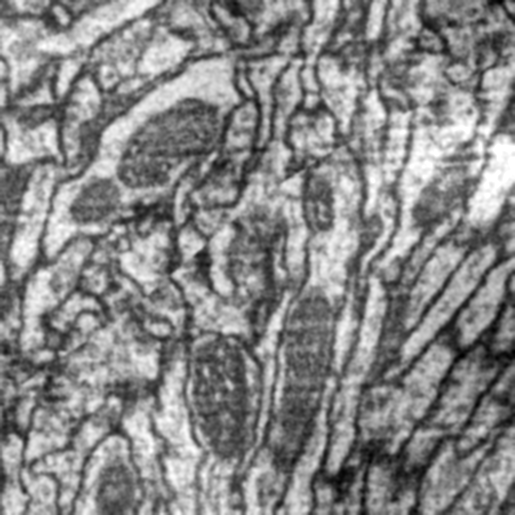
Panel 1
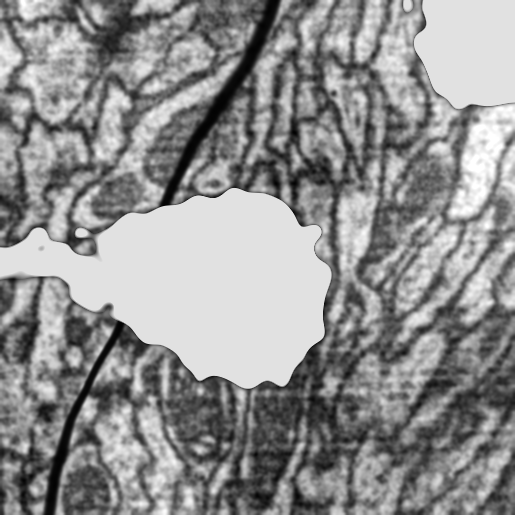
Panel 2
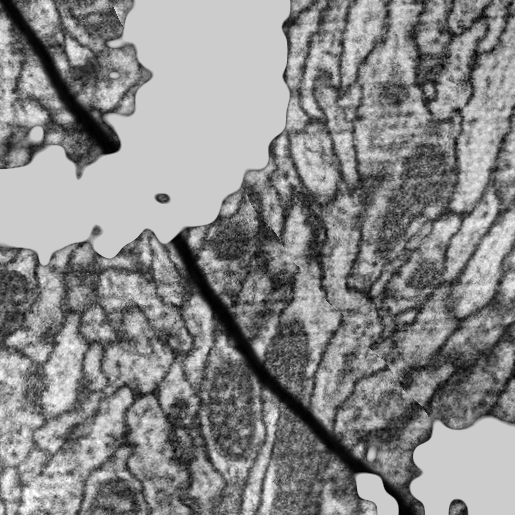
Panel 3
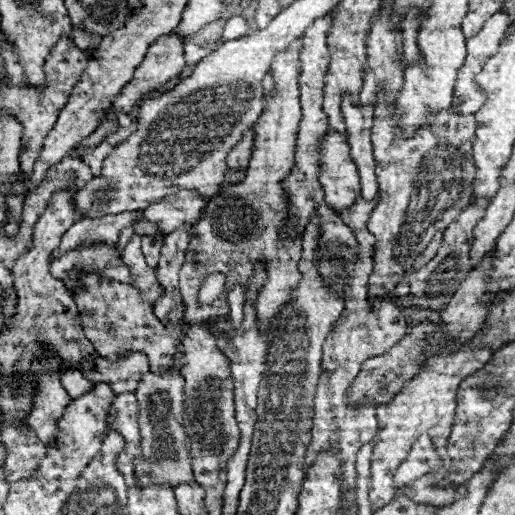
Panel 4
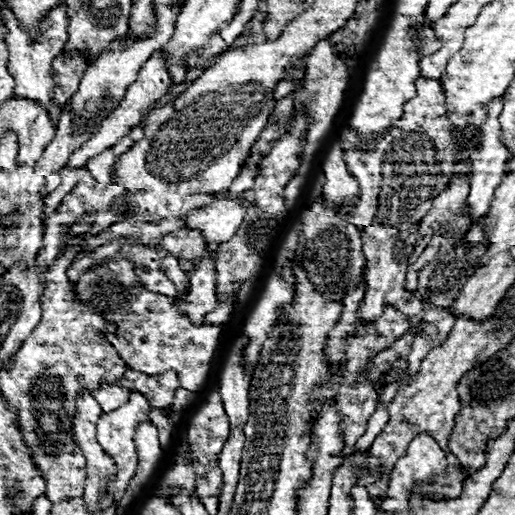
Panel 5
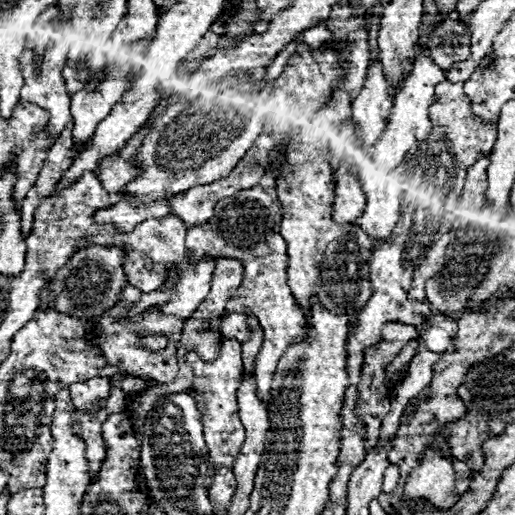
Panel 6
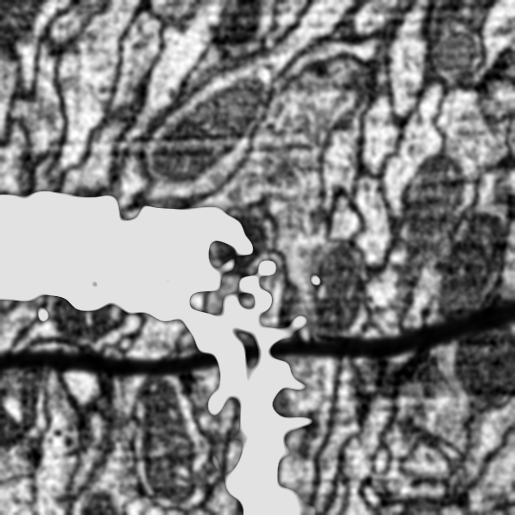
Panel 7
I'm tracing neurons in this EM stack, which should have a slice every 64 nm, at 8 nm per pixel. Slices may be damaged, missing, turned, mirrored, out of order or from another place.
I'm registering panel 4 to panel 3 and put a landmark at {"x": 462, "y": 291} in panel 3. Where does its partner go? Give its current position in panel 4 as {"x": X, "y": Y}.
{"x": 482, "y": 292}

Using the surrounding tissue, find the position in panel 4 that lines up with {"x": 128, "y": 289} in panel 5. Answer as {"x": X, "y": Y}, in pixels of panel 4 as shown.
{"x": 100, "y": 280}

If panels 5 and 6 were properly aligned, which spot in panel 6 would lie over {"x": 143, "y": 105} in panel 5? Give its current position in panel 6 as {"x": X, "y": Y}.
{"x": 148, "y": 102}

